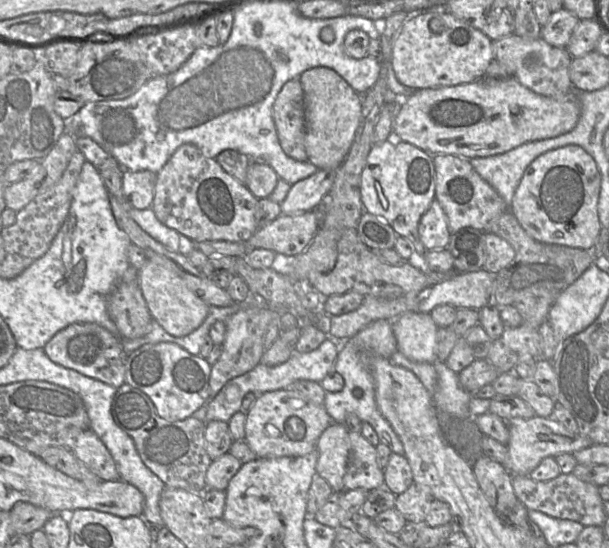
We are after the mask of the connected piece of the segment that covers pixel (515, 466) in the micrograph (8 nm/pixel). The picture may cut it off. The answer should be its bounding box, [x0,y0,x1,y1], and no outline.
[503,415,593,475]

